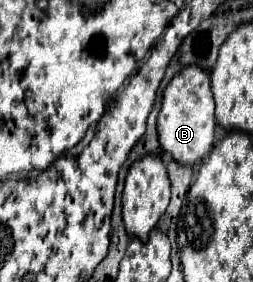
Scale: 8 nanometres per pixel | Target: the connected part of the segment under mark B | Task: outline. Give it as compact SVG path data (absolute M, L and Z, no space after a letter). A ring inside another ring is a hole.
M194 64L186 66L170 80L170 84L164 90L162 110L158 116L160 146L166 154L174 156L174 160L180 160L182 164L196 164L214 146L214 130L216 130L216 116L214 116L210 72Z

